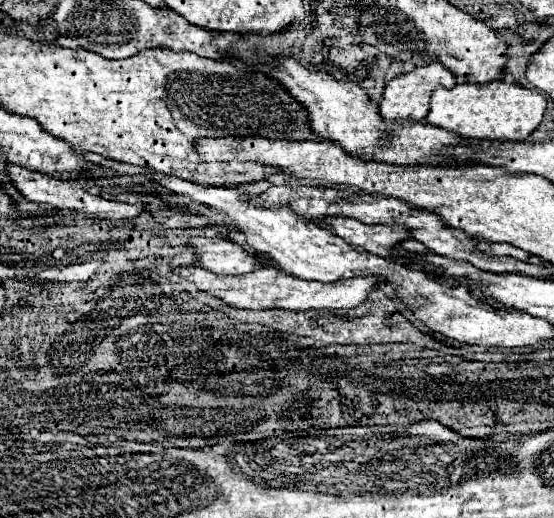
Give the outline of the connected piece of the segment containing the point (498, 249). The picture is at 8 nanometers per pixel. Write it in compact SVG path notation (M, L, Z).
M477 240L477 248L487 252L489 256L513 256L515 260L521 260L521 262L527 262L531 258L531 254L523 252L521 248L517 246L511 246L507 242L487 242L487 240Z

